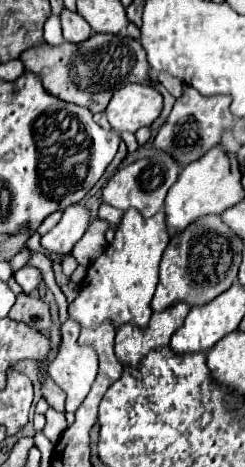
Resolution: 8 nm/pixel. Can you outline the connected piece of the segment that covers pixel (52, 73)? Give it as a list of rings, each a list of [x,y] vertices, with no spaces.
[[[93,33],[81,45],[73,45],[69,41],[63,41],[61,45],[49,45],[43,41],[41,45],[35,45],[33,49],[21,53],[21,61],[25,69],[41,77],[45,89],[51,95],[69,103],[83,105],[91,113],[103,113],[109,99],[113,97],[113,91],[123,85],[155,85],[155,81],[151,79],[149,63],[145,61],[143,45],[137,39],[121,33]]]

